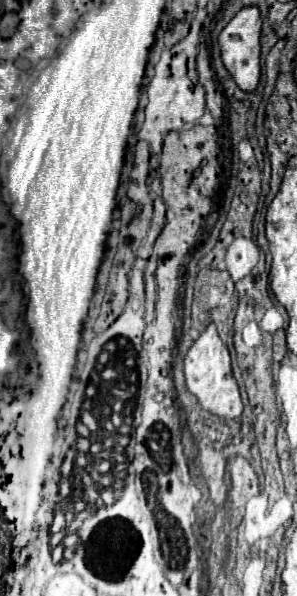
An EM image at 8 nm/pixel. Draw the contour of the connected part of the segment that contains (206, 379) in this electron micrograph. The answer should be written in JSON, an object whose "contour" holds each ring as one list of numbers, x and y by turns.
{"contour":[[210,323,202,331,202,335,192,343,188,355,184,357,184,373,186,373,188,391,196,395,202,409,206,409,218,417,224,417,224,419,236,419,242,415,242,399,240,399,238,383,232,375,230,353,226,349,226,345,220,341,214,323]]}

